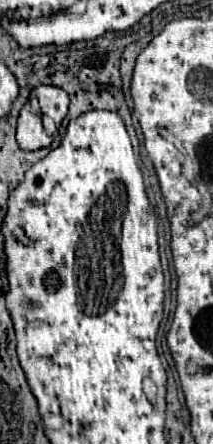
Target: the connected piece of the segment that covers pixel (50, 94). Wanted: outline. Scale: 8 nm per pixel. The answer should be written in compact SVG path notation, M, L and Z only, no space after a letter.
M38 86L32 90L32 94L38 98L42 114L50 116L56 126L60 126L62 118L68 112L68 94L56 86Z

